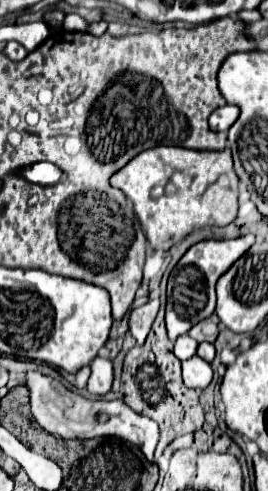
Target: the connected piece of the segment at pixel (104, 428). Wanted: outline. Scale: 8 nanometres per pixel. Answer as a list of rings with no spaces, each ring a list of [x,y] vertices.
[[[28,371],[26,377],[28,377],[26,387],[30,389],[32,415],[44,431],[48,431],[52,435],[60,435],[64,439],[90,439],[90,437],[112,437],[112,435],[116,435],[116,437],[122,437],[124,441],[138,445],[140,451],[144,453],[144,457],[148,461],[152,461],[156,443],[160,439],[158,425],[152,419],[134,413],[120,399],[116,399],[116,401],[104,401],[104,399],[88,401],[86,397],[66,389],[60,381],[52,379],[48,375],[42,375],[38,371]]]

